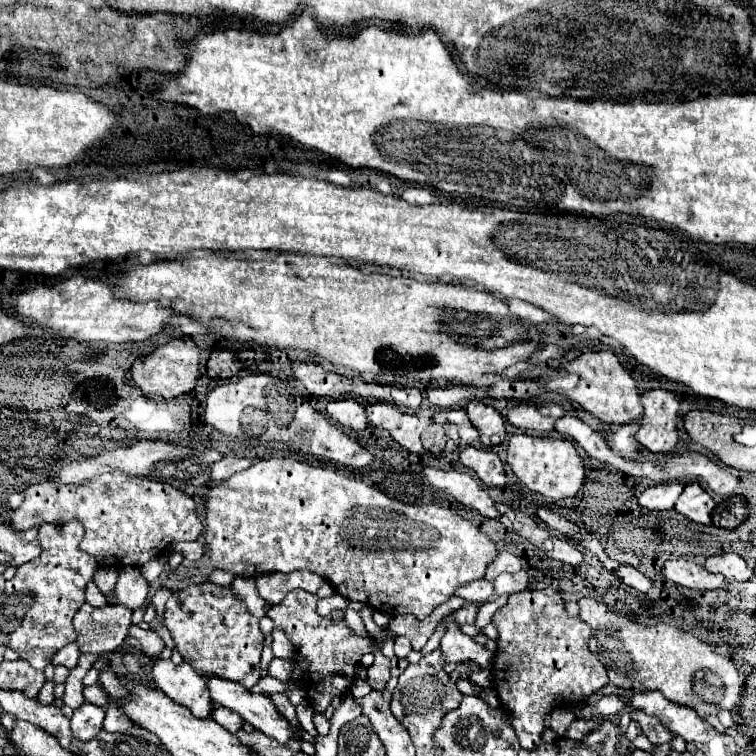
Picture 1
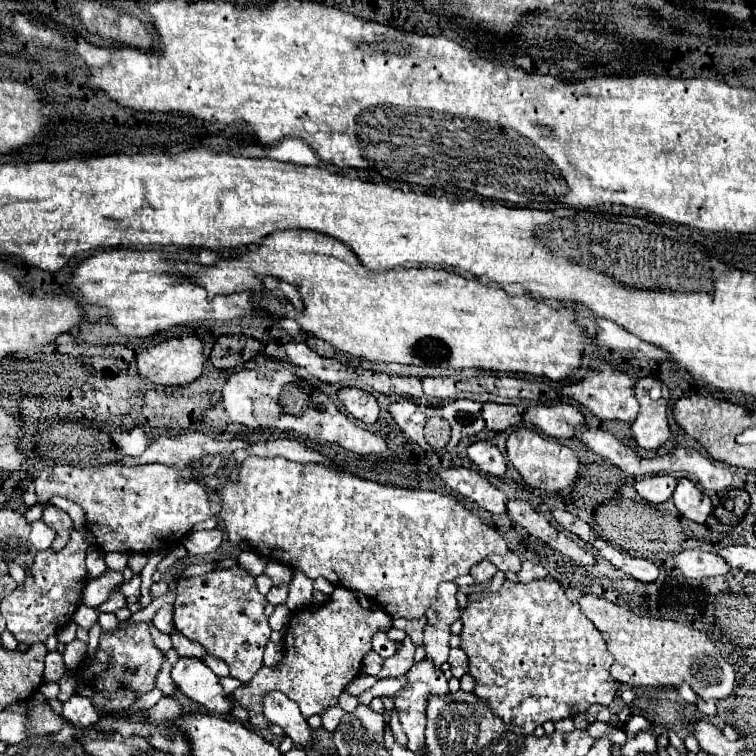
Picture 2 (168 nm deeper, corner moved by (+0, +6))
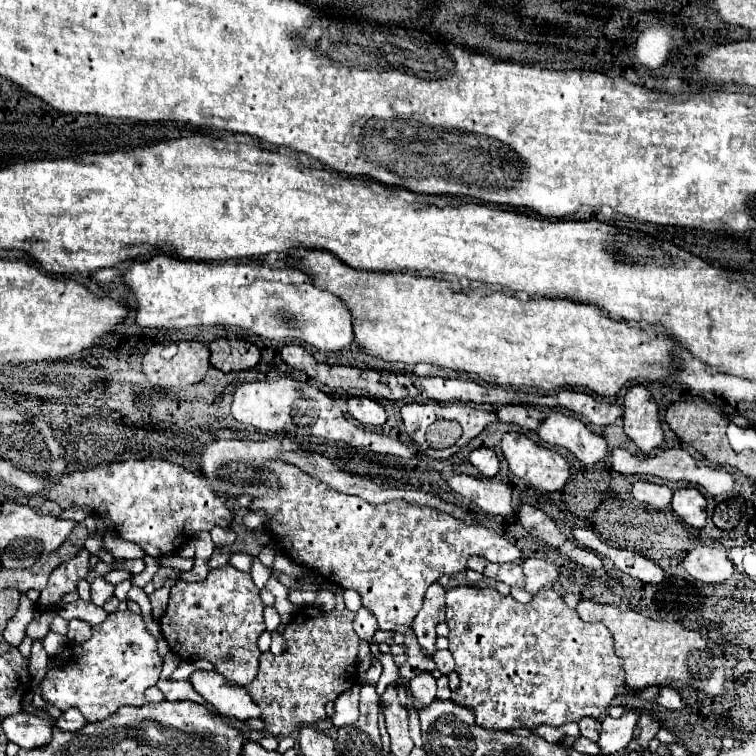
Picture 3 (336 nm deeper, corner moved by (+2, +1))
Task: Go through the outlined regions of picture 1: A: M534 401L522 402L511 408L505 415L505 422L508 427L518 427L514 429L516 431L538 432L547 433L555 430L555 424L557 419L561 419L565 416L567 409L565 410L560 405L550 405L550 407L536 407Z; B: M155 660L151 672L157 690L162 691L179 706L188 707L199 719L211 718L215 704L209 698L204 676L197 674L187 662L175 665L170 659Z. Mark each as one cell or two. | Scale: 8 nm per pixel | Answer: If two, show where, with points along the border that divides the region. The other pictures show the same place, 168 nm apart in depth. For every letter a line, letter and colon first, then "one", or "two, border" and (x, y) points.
A: one
B: one

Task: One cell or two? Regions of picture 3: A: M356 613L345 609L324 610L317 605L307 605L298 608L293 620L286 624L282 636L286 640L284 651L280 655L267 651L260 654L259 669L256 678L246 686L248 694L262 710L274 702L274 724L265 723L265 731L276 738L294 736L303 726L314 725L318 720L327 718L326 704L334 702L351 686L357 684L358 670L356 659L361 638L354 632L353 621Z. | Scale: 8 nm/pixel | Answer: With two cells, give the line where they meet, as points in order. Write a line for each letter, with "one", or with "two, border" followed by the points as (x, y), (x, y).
A: one

